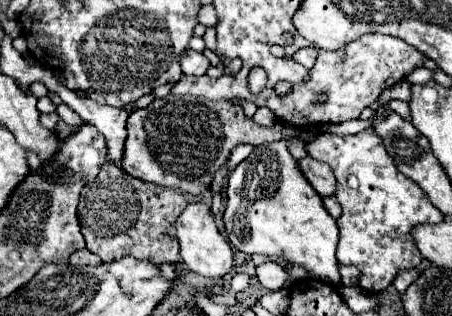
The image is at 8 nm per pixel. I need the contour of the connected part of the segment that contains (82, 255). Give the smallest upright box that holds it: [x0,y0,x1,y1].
[70,250,102,266]

